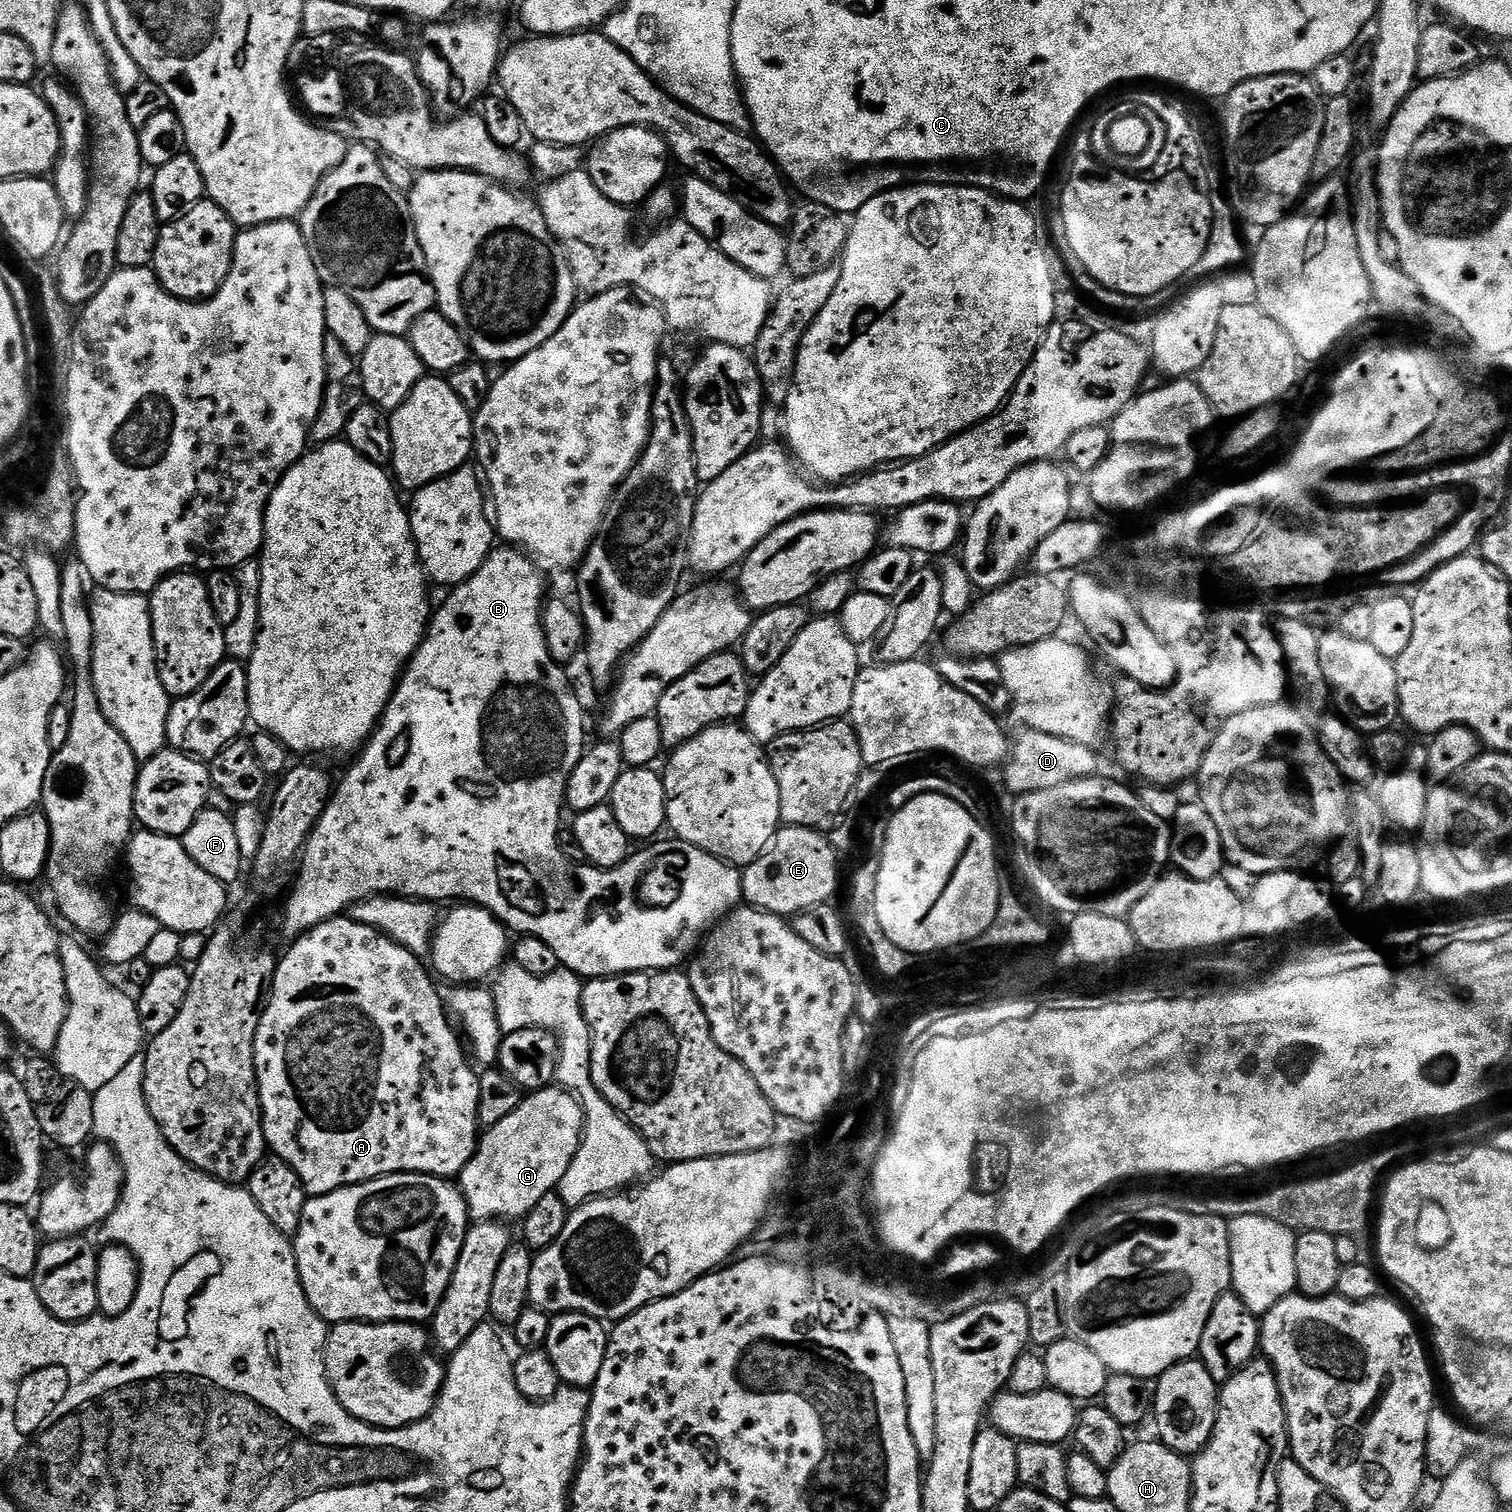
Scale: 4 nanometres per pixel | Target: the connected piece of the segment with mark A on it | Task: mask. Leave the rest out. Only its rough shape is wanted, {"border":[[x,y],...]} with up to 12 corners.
{"border":[[279,957],[264,1139],[309,1197],[459,1177],[480,1078],[421,957]]}

